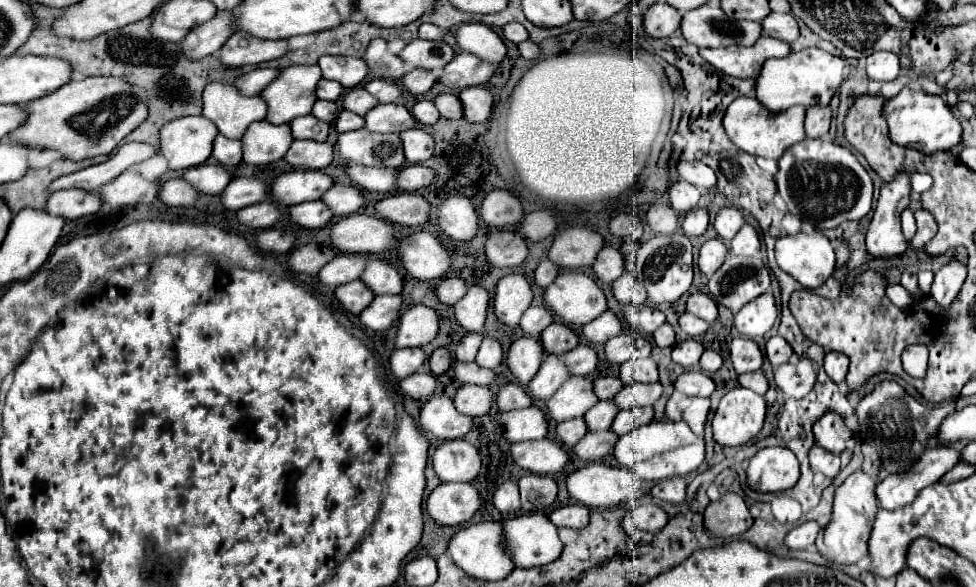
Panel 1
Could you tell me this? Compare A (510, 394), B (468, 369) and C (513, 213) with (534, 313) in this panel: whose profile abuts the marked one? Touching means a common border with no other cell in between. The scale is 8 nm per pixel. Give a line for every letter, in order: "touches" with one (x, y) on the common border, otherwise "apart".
A: apart
B: apart
C: apart

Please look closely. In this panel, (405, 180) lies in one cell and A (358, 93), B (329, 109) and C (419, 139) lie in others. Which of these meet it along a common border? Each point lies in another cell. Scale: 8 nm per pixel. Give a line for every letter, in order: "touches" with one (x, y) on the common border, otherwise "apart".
A: apart
B: apart
C: touches (413, 163)

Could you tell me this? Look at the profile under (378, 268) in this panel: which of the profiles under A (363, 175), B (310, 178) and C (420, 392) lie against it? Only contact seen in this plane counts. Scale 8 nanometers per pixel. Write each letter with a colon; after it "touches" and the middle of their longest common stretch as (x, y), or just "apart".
A: apart
B: apart
C: apart

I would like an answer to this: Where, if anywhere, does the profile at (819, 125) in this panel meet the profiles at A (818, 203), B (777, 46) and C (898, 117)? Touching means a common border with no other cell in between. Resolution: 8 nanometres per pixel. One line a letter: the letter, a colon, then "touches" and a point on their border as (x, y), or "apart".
A: touches (815, 138)
B: apart
C: apart

